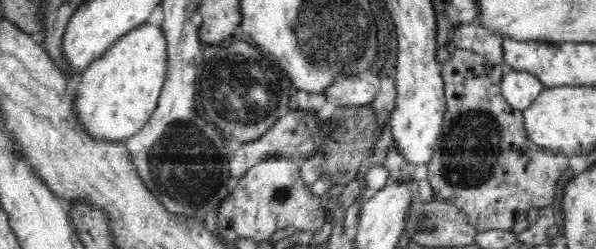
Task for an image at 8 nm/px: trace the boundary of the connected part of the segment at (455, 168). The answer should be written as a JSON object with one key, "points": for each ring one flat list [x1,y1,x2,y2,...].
{"points":[[451,48,450,59,441,66,447,109,442,132,427,165,433,197,447,200,463,210,478,232,511,230,529,209,551,206,557,197,557,185,571,166,570,159,564,154,549,153,528,140,522,110,513,109,502,96,500,85,506,74,502,67,487,61,484,55,461,48]]}

